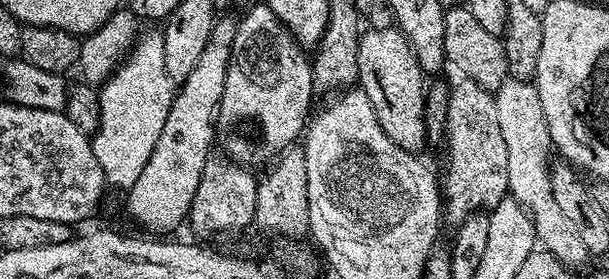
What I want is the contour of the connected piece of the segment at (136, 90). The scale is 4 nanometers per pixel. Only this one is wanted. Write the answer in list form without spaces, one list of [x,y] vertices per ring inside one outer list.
[[[142,31],[131,51],[125,56],[123,62],[116,65],[115,71],[105,83],[100,85],[99,91],[101,121],[99,130],[91,138],[95,156],[103,168],[106,181],[110,185],[118,184],[121,190],[128,190],[139,178],[139,174],[143,174],[143,168],[147,166],[151,152],[155,150],[155,144],[159,142],[159,134],[163,134],[163,124],[167,122],[167,116],[173,106],[175,81],[169,77],[169,67],[165,61],[164,35],[160,31]]]

